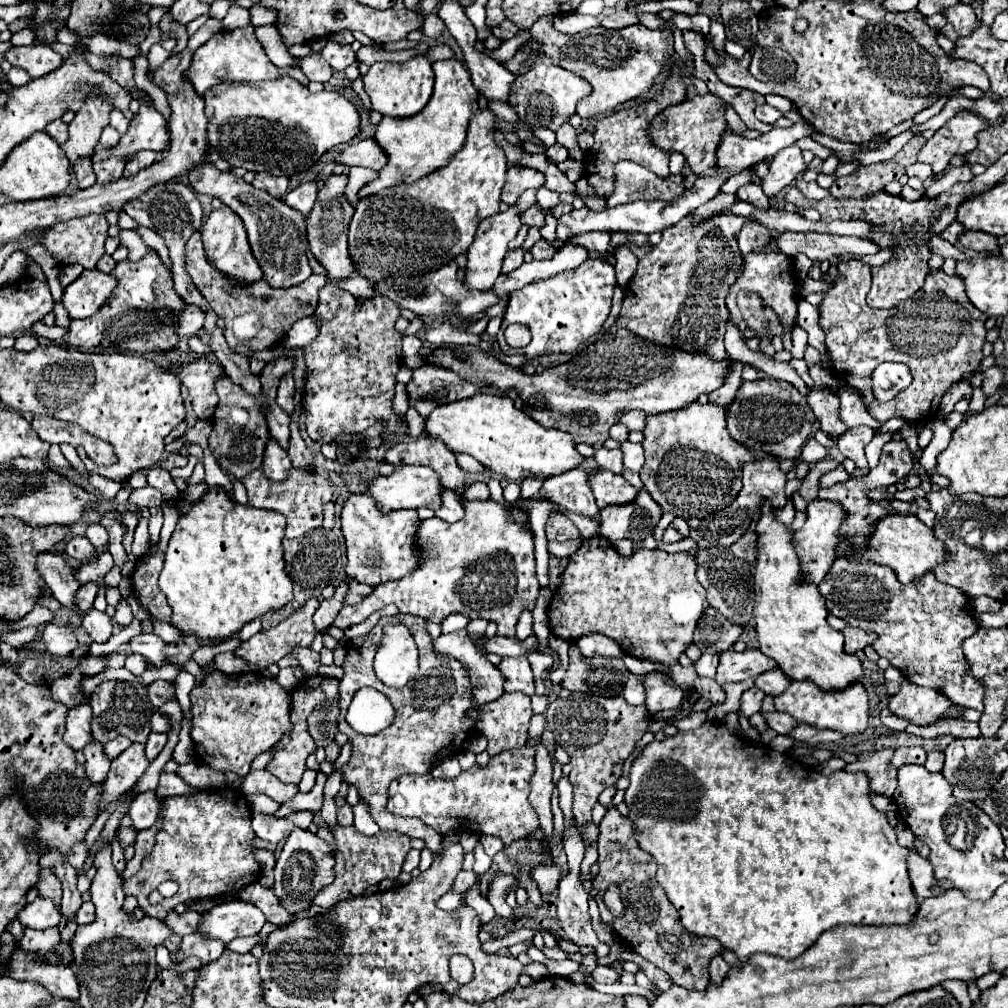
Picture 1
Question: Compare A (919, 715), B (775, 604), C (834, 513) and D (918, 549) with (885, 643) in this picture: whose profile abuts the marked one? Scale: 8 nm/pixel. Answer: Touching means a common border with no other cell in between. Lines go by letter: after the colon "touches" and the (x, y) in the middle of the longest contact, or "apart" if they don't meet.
A: touches (919, 685)
B: touches (824, 599)
C: touches (828, 571)
D: touches (889, 567)

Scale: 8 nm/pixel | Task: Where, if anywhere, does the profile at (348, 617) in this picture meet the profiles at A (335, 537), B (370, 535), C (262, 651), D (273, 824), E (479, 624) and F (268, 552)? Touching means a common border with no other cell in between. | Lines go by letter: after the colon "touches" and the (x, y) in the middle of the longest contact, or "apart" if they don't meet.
A: apart
B: touches (415, 566)
C: apart
D: apart
E: touches (481, 618)
F: apart

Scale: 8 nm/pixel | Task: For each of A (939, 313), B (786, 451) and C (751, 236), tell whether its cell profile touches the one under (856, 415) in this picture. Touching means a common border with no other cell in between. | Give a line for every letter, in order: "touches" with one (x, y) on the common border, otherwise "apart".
A: touches (863, 402)
B: apart
C: apart

